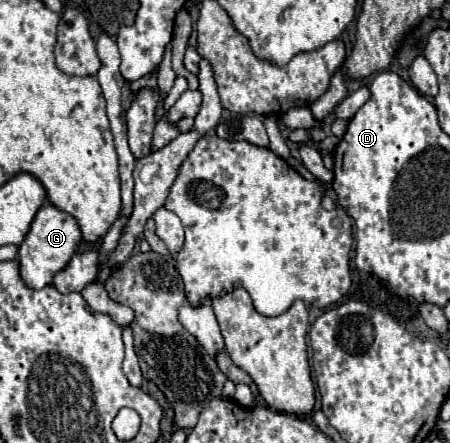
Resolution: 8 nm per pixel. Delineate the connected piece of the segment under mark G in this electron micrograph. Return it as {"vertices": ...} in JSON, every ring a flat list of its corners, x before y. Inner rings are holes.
{"vertices":[[45,204,37,212,29,234,25,236,25,240,19,246,19,264,21,264,23,282,29,288,37,288,37,290,53,284,53,276,67,268,69,260,77,254,81,240,83,240,81,228,77,224,77,220,71,214,55,208,53,204]]}

